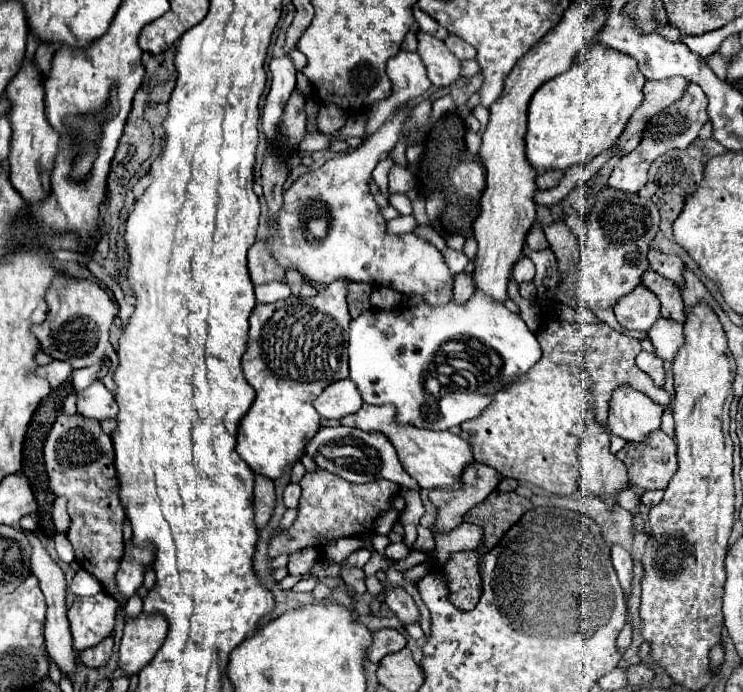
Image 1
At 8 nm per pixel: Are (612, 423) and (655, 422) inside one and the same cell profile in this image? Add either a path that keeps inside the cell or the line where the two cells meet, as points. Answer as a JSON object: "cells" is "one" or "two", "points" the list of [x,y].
{"cells":"one","points":[[622,431]]}

